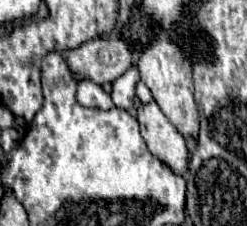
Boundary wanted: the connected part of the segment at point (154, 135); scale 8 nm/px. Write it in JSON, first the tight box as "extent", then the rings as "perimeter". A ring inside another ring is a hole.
{"extent":[137,101,189,173],"perimeter":[[[155,101],[141,103],[137,109],[141,137],[149,151],[161,159],[169,169],[181,173],[189,163],[189,151],[183,135],[171,125]]]}

